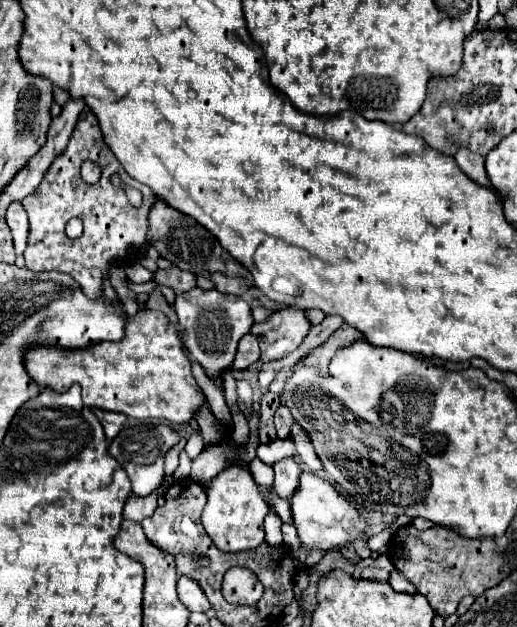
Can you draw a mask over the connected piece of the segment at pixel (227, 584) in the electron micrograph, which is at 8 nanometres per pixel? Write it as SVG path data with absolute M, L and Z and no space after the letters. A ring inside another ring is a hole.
M233 567L225 573L223 579L223 597L229 603L255 605L263 595L263 585L249 569Z

